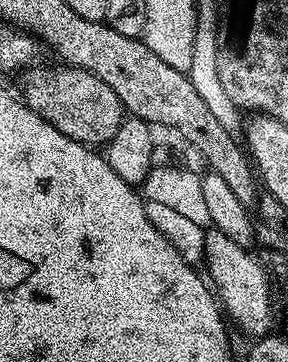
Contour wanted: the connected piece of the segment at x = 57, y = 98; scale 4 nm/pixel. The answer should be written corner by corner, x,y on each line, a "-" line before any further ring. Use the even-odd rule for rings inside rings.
59,64
56,70
47,66
32,65
22,71
19,86
23,89
22,101
37,116
44,118
57,132
69,136
69,140
79,142
82,146
92,148
106,147
107,143
117,136
117,128
121,128
125,111
121,100
117,100
117,92
105,84
105,80
97,80
93,72
85,72
76,66

